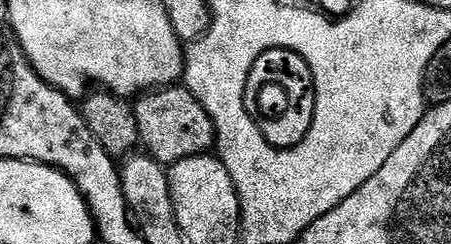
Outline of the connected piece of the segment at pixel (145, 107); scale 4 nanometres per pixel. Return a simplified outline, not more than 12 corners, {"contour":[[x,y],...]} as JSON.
{"contour":[[185,86],[140,95],[142,147],[170,166],[215,148],[213,122]]}

